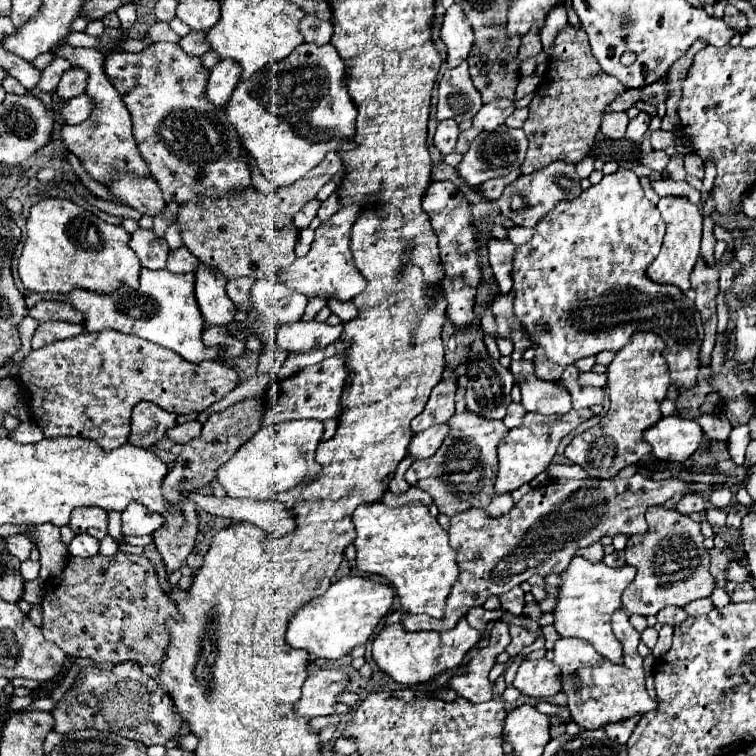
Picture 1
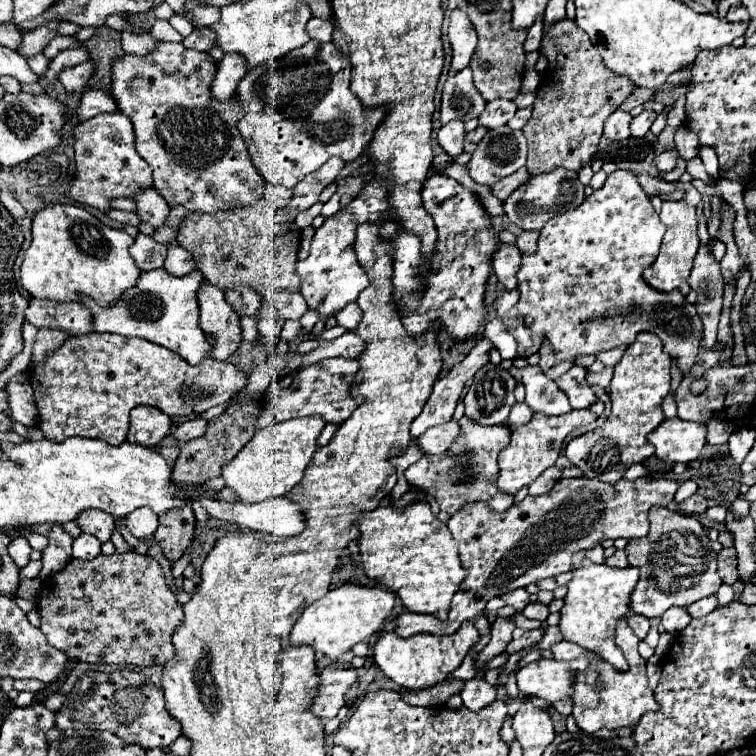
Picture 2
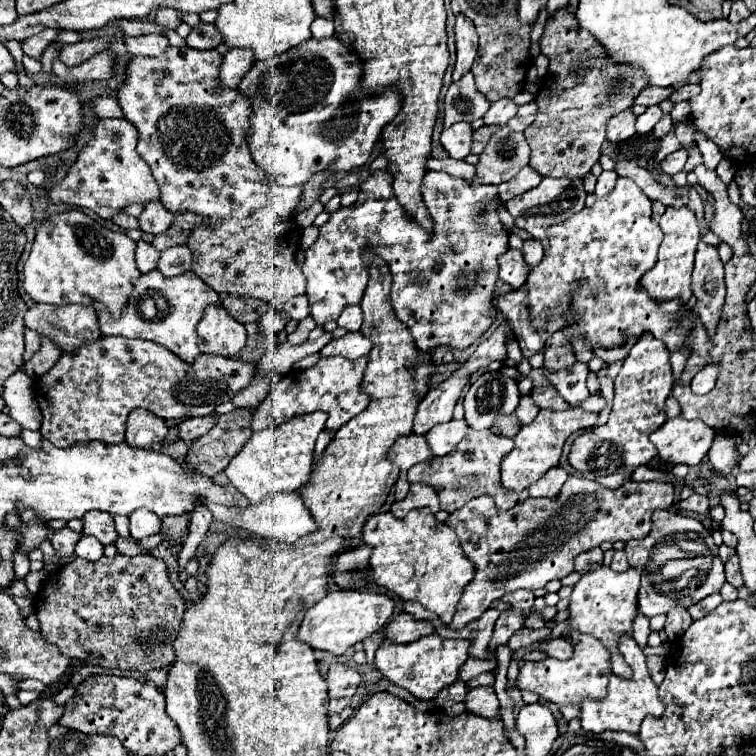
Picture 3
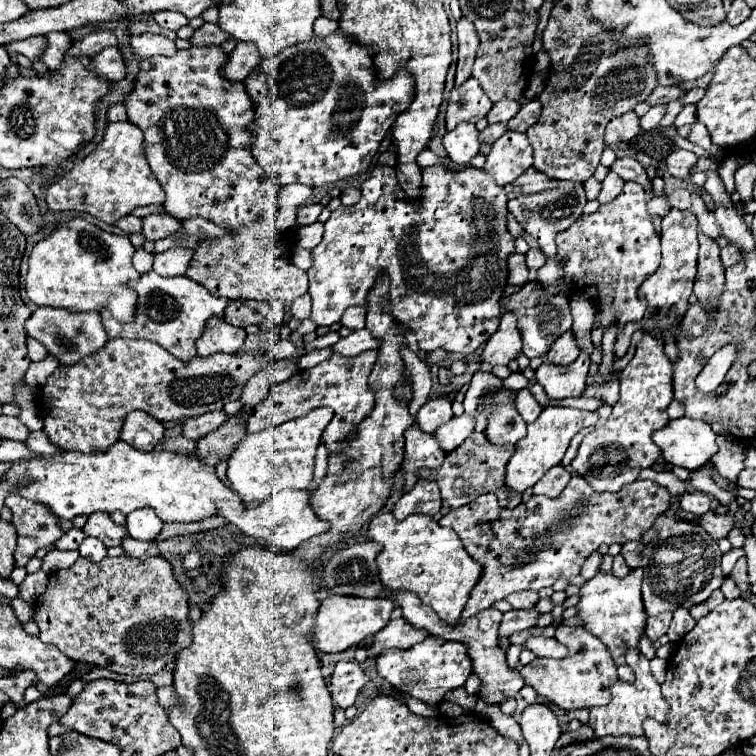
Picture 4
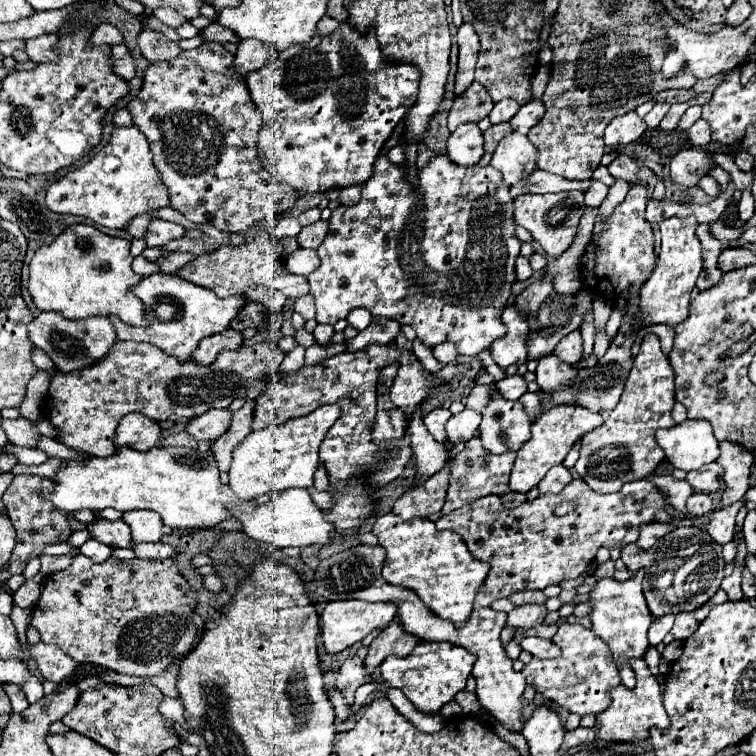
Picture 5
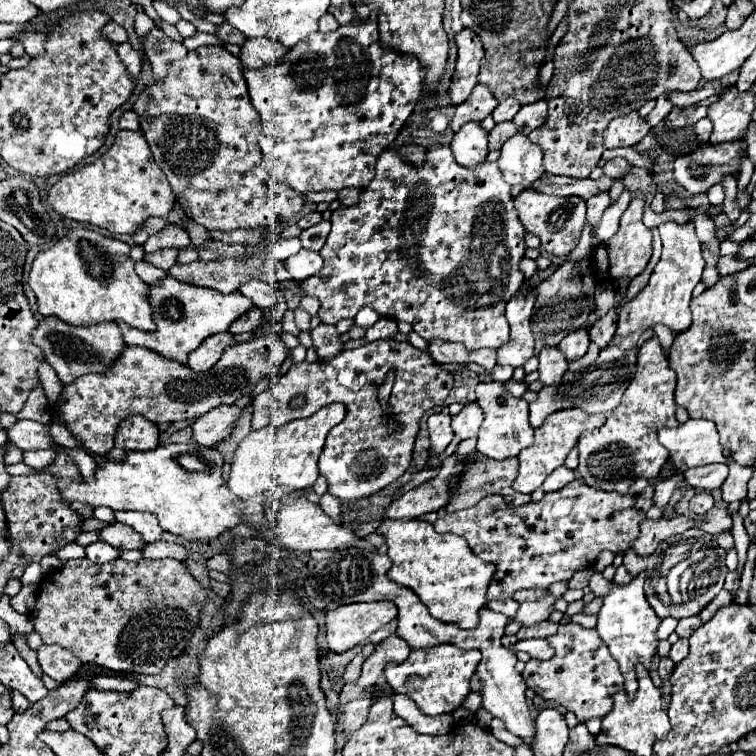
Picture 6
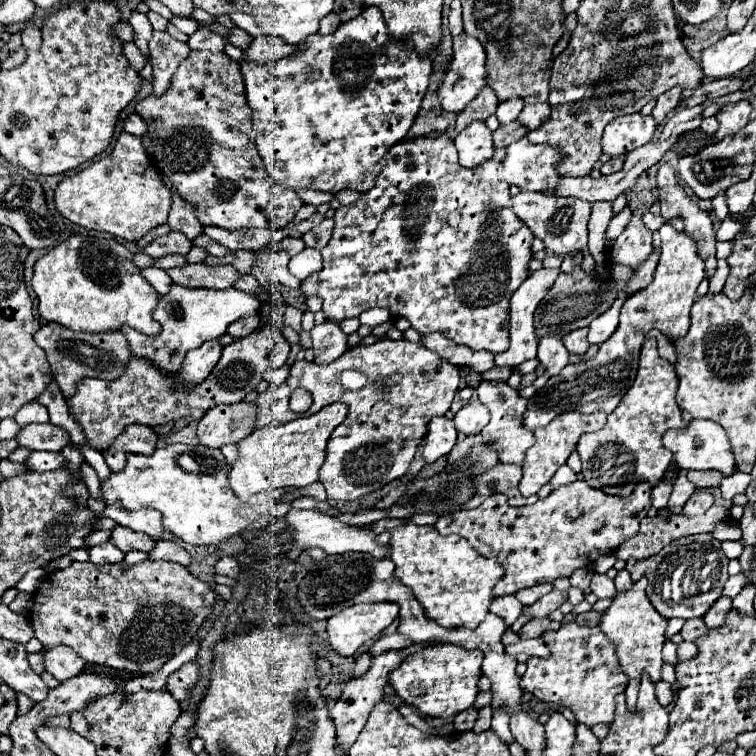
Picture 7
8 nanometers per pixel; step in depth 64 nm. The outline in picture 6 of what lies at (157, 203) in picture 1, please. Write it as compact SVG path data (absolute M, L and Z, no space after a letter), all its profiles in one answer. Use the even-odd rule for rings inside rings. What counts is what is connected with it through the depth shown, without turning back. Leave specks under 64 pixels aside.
M168 224L166 230L154 234L148 238L148 242L144 244L144 252L158 252L162 248L176 248L176 250L184 250L190 246L190 238L188 238L188 232L178 228L178 226L172 226Z

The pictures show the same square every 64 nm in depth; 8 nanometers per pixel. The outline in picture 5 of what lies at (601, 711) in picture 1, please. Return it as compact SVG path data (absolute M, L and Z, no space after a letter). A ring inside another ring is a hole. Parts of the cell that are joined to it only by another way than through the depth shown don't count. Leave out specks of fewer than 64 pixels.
M524 638L520 642L520 648L536 658L556 658L560 654L560 648L552 640L542 640L542 638ZM634 658L632 662L632 670L636 674L636 688L628 690L626 686L616 686L612 690L612 704L606 712L596 716L596 740L606 740L606 742L634 742L634 744L642 744L650 738L650 728L668 728L670 720L668 714L664 710L662 704L662 694L660 694L660 684L658 680L650 674L648 666L644 660Z

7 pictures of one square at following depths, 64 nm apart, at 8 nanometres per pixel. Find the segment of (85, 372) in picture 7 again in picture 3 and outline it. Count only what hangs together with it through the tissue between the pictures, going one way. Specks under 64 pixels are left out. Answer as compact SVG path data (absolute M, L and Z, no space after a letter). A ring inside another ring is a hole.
M34 303L34 306L24 316L24 324L26 324L28 330L34 330L40 336L52 340L62 350L62 354L72 354L80 346L102 338L102 332L100 332L100 326L98 326L98 316L96 316L96 310L92 306L68 304L68 306L56 308L52 304Z

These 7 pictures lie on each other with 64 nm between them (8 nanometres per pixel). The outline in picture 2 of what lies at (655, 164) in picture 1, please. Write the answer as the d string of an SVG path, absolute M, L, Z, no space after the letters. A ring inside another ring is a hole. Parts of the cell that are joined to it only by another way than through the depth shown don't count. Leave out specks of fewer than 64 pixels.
M664 152L664 154L660 154L660 156L656 158L656 166L660 168L660 172L670 172L670 170L676 168L678 160L680 160L678 152Z

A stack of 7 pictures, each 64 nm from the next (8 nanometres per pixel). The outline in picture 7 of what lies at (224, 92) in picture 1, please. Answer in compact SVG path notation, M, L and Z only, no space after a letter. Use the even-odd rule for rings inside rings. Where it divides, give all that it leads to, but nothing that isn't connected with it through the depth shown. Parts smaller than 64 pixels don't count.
M258 36L252 40L248 50L244 52L244 60L266 64L270 60L284 58L284 56L292 54L294 50L296 50L296 46L284 44L284 40L280 40L280 36Z

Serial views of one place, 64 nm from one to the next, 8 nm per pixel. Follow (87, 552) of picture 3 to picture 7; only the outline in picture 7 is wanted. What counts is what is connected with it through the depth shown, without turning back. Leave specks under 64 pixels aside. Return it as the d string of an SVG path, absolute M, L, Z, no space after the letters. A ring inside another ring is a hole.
M112 542L92 546L88 552L90 552L90 562L94 562L94 564L114 564L114 562L124 560L124 552L118 550Z

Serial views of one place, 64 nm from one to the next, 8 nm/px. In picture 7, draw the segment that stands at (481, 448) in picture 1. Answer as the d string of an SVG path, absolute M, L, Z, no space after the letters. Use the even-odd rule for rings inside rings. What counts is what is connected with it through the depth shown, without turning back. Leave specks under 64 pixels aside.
M498 464L490 472L478 478L478 494L464 506L464 508L478 508L488 496L492 494L506 494L506 496L520 496L518 482L522 478L522 466L518 464Z

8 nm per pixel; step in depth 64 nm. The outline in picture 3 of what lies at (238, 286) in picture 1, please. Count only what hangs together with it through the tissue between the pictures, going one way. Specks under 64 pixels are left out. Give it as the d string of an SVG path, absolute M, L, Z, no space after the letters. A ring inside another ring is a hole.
M222 296L222 304L226 308L226 312L238 320L240 324L248 324L248 322L258 322L264 312L268 310L268 304L256 298L248 298L248 296Z

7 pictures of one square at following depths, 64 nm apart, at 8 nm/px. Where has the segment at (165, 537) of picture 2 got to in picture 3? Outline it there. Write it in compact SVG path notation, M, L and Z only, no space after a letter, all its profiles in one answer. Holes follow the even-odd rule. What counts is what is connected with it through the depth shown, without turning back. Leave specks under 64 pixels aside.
M188 516L162 518L162 534L166 540L180 540L188 534Z

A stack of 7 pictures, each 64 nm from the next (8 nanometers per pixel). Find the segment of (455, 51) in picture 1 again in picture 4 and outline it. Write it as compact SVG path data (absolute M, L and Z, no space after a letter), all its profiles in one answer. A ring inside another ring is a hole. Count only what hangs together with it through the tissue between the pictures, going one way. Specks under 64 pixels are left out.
M466 18L458 22L458 68L456 68L456 86L464 84L472 76L472 64L478 50L478 36L474 24Z

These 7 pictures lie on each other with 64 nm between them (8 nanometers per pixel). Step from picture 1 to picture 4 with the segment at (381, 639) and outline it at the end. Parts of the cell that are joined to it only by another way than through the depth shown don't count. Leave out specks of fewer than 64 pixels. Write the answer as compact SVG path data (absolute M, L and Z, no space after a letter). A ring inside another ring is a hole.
M428 636L424 642L412 646L410 650L388 650L376 660L378 674L390 682L400 692L416 698L428 706L442 702L444 694L464 686L466 678L472 674L472 662L466 654L466 646L460 642L444 642L441 638Z

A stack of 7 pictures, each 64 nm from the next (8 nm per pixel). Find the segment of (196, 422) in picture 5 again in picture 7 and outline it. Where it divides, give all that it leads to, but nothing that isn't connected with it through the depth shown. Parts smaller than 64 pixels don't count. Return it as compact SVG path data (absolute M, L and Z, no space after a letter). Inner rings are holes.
M254 402L222 404L210 408L198 422L198 440L202 446L220 448L224 444L238 444L254 432L258 406Z

